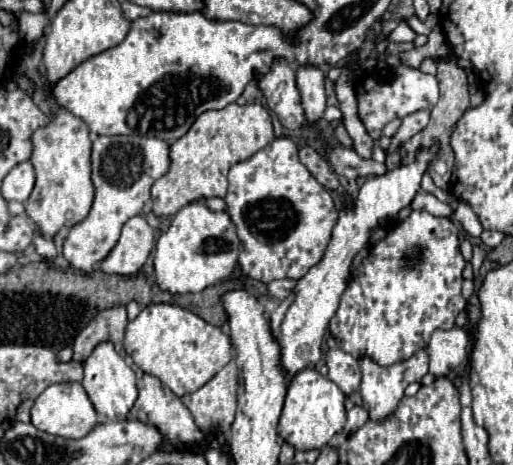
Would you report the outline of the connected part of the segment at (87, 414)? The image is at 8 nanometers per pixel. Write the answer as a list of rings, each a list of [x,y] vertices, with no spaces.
[[[63,383],[63,385],[51,385],[47,387],[37,399],[31,409],[31,423],[45,433],[75,439],[83,437],[83,433],[89,433],[97,425],[97,413],[83,389],[81,383]]]

